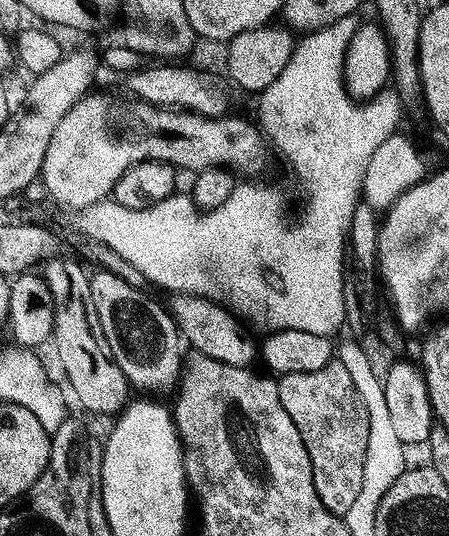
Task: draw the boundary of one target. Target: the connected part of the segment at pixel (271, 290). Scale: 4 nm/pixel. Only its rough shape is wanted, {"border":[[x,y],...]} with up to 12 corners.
{"border":[[358,21],[295,42],[259,128],[296,172],[77,227],[257,330],[342,327],[346,238],[393,94],[344,87]]}

